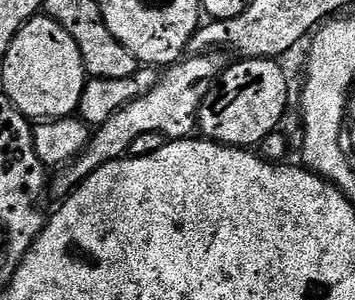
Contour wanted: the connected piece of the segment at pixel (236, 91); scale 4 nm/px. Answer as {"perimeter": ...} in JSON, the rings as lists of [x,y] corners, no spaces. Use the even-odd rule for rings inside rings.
{"perimeter":[[[241,58],[238,63],[225,66],[212,88],[204,95],[202,105],[196,114],[196,127],[203,138],[214,143],[225,143],[228,147],[255,148],[265,137],[273,134],[284,119],[288,107],[288,75],[279,67],[275,58]]]}

